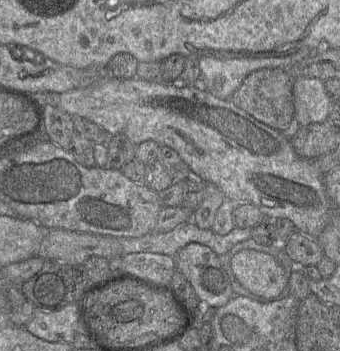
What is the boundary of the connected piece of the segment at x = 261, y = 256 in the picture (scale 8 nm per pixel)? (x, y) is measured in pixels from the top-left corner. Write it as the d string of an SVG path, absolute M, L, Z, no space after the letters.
M245 249L232 257L232 270L240 284L262 298L280 295L288 284L287 270L270 254Z

